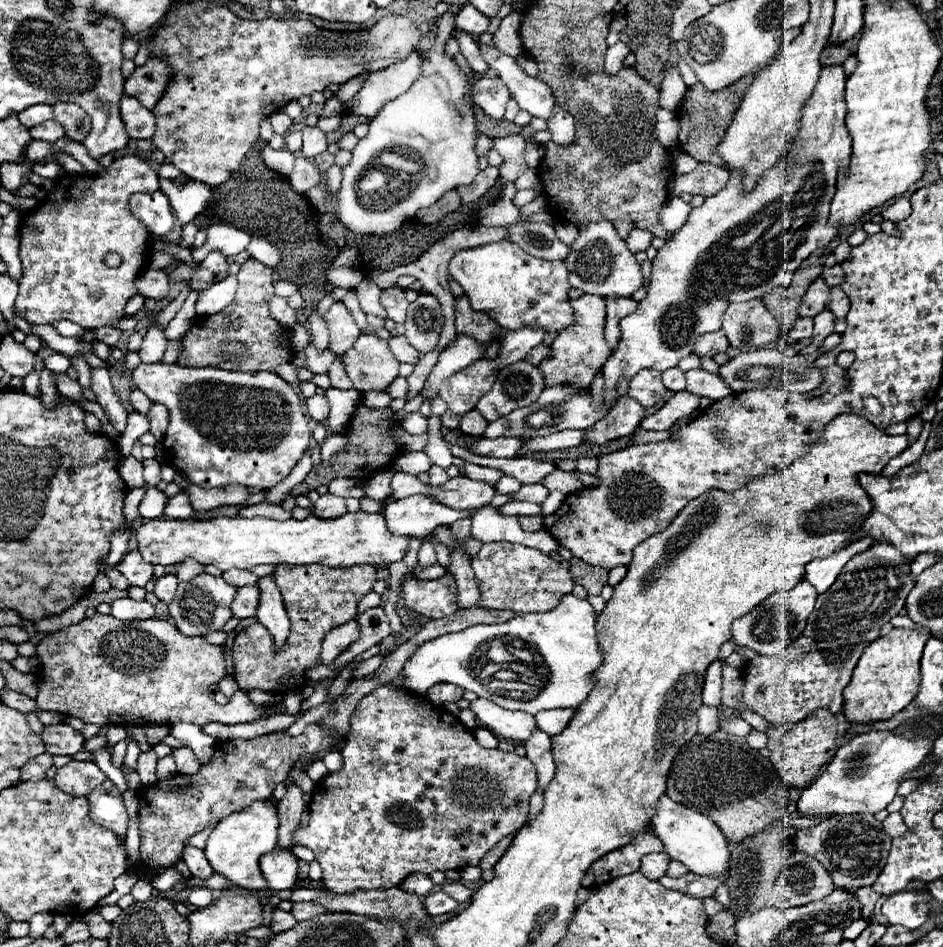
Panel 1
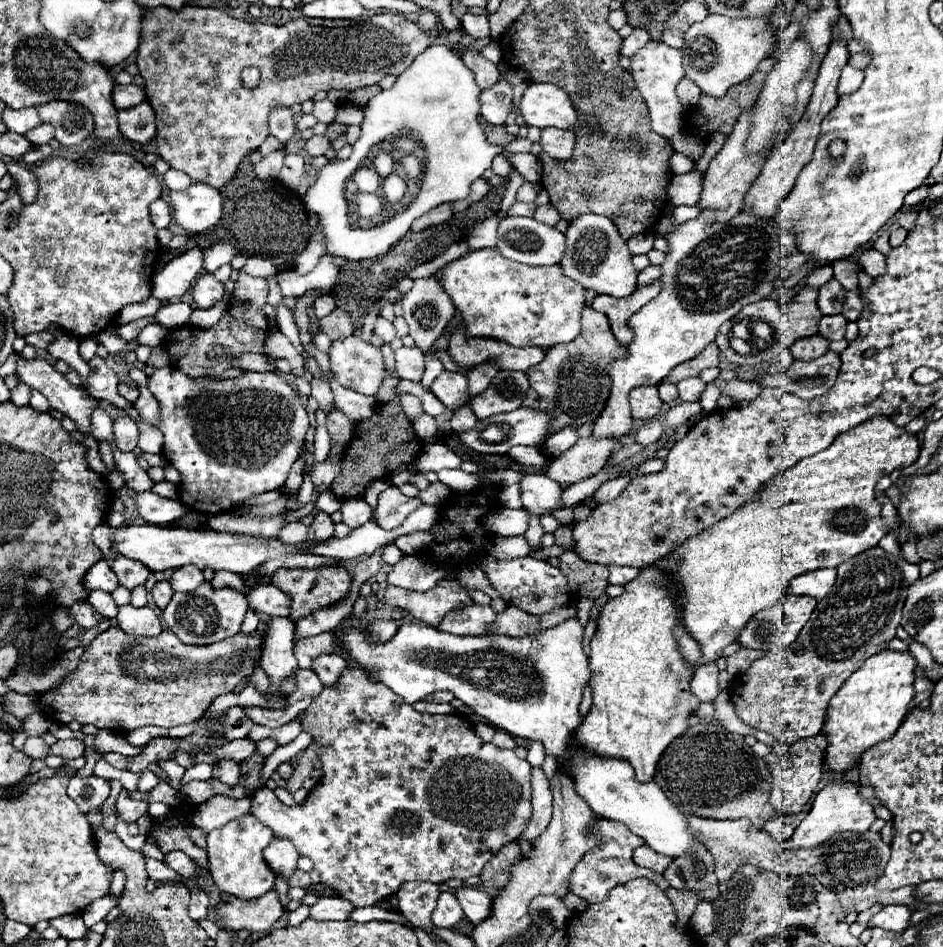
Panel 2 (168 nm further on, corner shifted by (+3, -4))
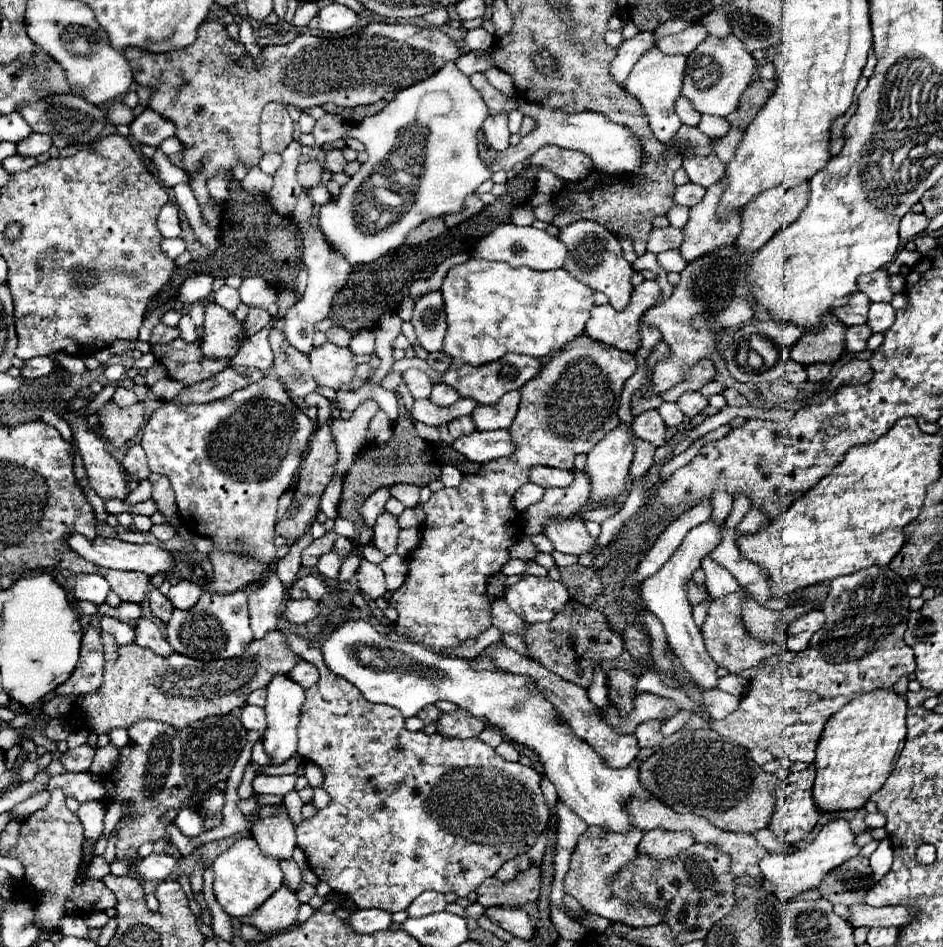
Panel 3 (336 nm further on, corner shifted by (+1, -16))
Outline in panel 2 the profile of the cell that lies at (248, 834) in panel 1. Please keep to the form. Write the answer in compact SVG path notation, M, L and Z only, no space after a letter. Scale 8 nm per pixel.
M246 814L242 818L236 818L228 822L222 828L216 828L208 834L208 860L210 860L210 874L214 884L220 888L220 892L232 894L242 900L260 898L266 892L274 888L274 872L264 864L262 850L270 844L274 838L274 832L260 824L252 814Z

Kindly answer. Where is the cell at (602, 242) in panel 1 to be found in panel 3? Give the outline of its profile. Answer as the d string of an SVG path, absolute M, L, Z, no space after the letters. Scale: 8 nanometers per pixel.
M588 220L572 222L570 226L566 226L566 228L560 230L558 238L568 248L564 270L570 272L576 280L580 280L582 284L586 284L588 288L606 294L608 300L610 300L610 304L612 304L612 308L624 310L630 304L632 290L634 290L634 286L630 284L634 268L624 258L620 240L610 230L606 230L604 226L600 226L596 222L588 222Z

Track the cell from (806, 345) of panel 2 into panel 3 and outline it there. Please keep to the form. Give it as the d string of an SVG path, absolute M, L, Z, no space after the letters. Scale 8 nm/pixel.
M818 362L818 364L810 364L810 366L806 366L808 380L810 380L810 382L822 382L822 380L826 380L826 378L830 376L832 366L834 366L832 362L826 362L826 364Z

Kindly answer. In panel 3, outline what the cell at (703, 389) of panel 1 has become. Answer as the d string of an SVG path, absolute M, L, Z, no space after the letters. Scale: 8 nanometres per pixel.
M686 392L678 398L676 402L680 406L680 410L684 412L684 416L688 418L694 418L696 414L700 414L706 406L708 406L708 400L700 394L700 392Z

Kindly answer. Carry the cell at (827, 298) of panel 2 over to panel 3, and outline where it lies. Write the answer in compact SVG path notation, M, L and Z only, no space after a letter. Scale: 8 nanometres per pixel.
M854 292L854 294L850 294L848 302L844 306L840 306L840 308L834 308L832 314L838 320L842 320L844 326L856 326L856 324L866 322L868 306L870 306L870 300L862 292Z

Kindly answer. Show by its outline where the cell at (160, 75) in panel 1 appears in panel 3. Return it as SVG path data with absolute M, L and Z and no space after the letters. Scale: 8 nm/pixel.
M116 102L116 104L112 104L112 106L108 108L106 118L108 118L108 122L112 122L112 124L130 124L130 122L134 120L134 110L128 108L128 106L122 104L122 102Z

